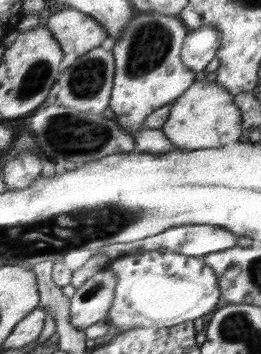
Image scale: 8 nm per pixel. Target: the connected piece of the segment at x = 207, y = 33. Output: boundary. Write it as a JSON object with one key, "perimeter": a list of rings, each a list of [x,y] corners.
{"perimeter":[[[213,25],[189,31],[182,48],[182,61],[188,68],[194,72],[205,70],[206,64],[217,54],[218,46],[222,46],[218,31]]]}

